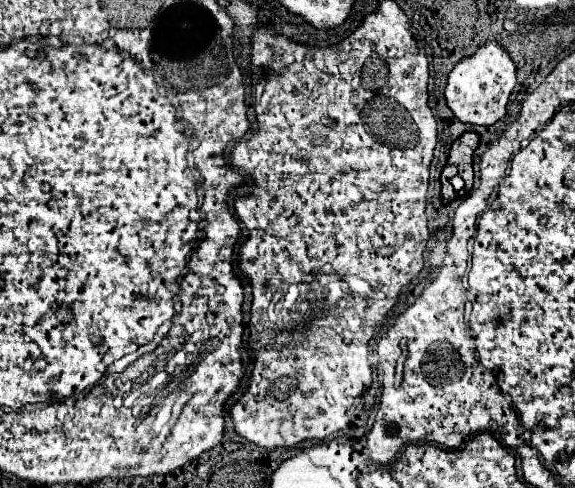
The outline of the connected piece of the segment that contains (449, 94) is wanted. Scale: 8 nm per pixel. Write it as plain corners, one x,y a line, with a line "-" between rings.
487,42
473,56
461,60
449,74
445,88
447,106
459,122
491,126
505,116
509,94
515,88
515,64
509,54
495,42

